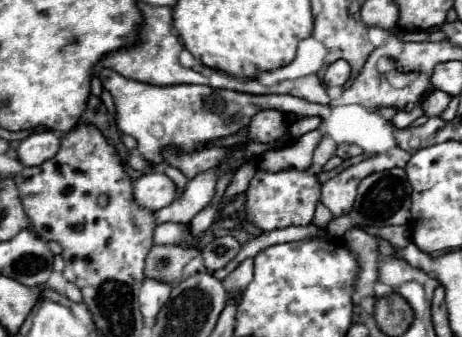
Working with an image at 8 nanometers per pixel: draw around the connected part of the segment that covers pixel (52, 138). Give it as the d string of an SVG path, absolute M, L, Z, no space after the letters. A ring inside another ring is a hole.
M46 130L46 132L36 132L26 140L22 140L16 152L18 152L18 160L24 166L38 166L50 160L58 152L58 148L60 148L60 138L54 132Z

